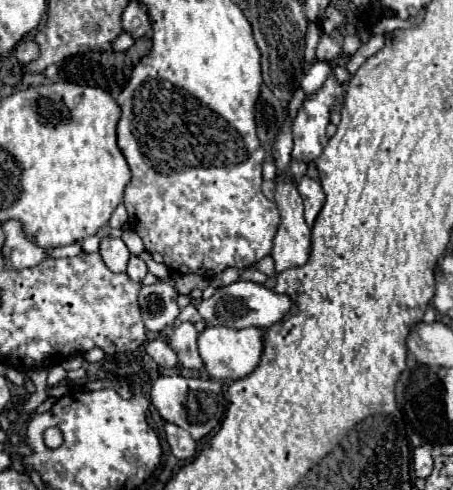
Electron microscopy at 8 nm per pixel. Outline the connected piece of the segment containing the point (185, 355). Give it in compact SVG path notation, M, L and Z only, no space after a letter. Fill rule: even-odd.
M183 322L179 328L175 328L171 340L169 340L169 346L177 352L179 360L181 360L181 366L183 368L201 368L203 366L203 360L197 352L197 330L191 322Z

